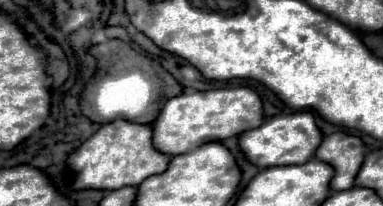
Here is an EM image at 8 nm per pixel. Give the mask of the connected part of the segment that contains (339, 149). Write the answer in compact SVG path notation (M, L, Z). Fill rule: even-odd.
M334 132L322 140L320 148L316 150L316 158L318 156L320 160L336 168L336 174L330 184L332 190L350 190L362 168L366 156L366 144L358 136L346 132Z

